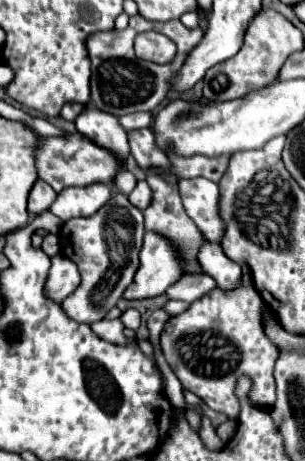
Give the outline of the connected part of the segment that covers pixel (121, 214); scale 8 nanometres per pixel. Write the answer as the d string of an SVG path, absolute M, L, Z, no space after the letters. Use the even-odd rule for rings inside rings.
M113 194L91 218L67 220L59 230L61 252L79 266L81 284L63 300L65 314L81 324L93 324L107 316L107 312L123 296L125 288L133 282L139 268L139 252L143 246L145 224L143 214L135 208L125 194Z

